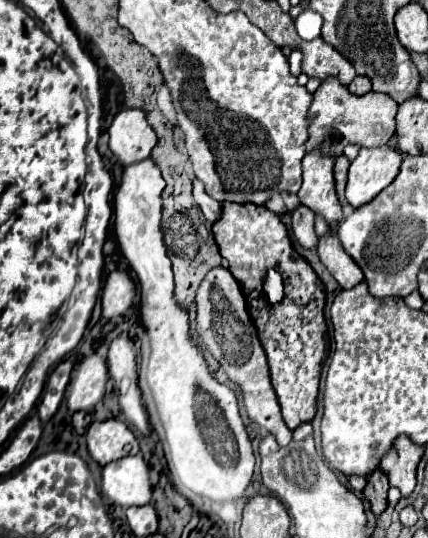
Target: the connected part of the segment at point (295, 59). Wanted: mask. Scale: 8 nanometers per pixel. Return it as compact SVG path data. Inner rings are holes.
M299 49L292 50L288 57L290 73L297 77L301 73L302 53Z

